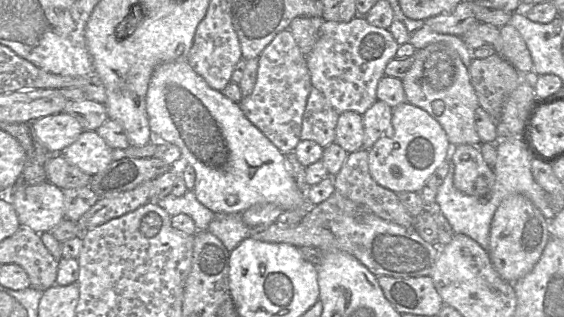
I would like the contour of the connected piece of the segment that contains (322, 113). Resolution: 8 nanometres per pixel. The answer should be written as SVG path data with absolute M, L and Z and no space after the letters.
M312 86L302 118L300 140L312 140L325 148L335 141L340 113Z

